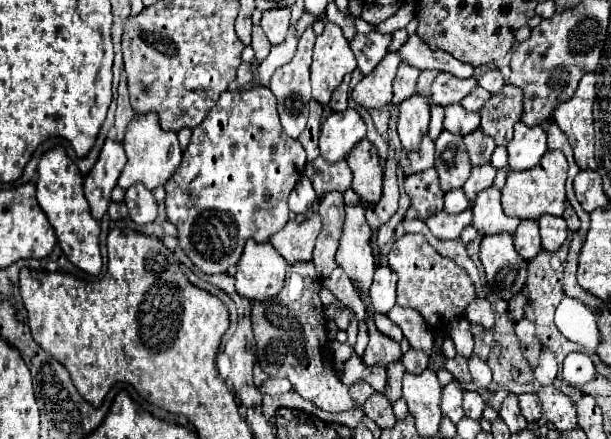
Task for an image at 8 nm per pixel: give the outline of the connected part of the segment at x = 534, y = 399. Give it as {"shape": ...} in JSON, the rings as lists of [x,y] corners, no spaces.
{"shape":[[[526,393],[520,397],[520,409],[528,423],[536,423],[542,415],[542,403],[540,403],[538,395],[534,395],[534,393]]]}

